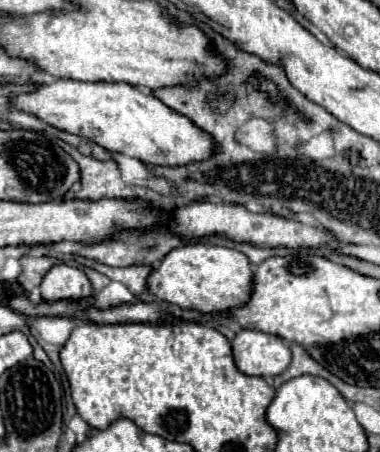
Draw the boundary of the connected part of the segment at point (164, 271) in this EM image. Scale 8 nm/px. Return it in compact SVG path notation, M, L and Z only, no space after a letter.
M182 244L170 250L158 268L154 268L146 280L148 292L168 304L178 304L184 310L198 312L228 312L230 308L244 306L252 292L252 270L248 258L226 246L214 244Z

